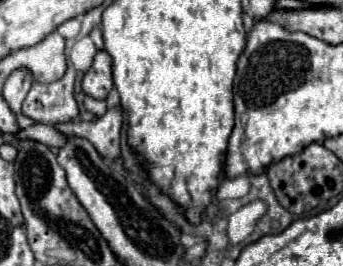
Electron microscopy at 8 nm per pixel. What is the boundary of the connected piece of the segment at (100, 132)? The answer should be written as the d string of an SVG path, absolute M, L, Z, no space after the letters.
M121 106L107 108L107 112L93 122L67 122L55 126L63 134L79 134L87 138L101 156L107 160L115 160L119 156L119 136L123 126L123 110Z

